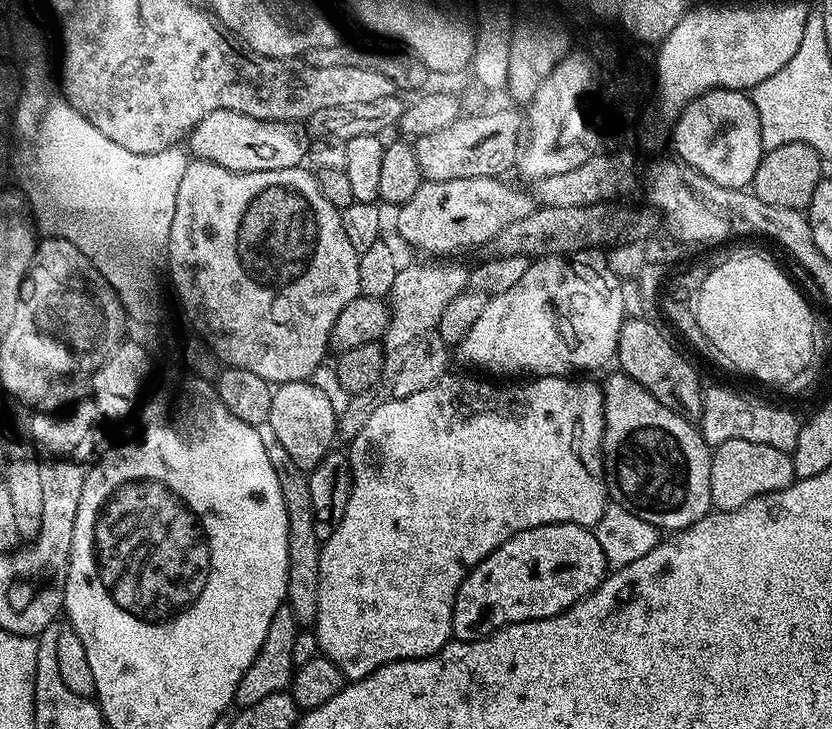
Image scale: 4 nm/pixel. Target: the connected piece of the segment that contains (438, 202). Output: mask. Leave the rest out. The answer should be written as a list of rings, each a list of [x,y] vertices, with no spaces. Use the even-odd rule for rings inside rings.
[[[499,177],[456,178],[444,182],[424,180],[406,203],[399,205],[396,212],[396,232],[410,245],[430,254],[450,254],[464,248],[491,243],[502,230],[521,218],[526,218],[542,205],[529,191],[520,192],[510,188]]]

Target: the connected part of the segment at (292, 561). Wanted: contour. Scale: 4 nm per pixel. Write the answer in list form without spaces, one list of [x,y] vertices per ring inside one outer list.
[[[277,440],[267,441],[268,453],[274,466],[274,474],[278,474],[278,486],[282,486],[282,498],[288,511],[288,595],[287,607],[292,609],[297,625],[312,626],[318,614],[318,566],[320,565],[320,549],[322,542],[314,534],[312,521],[312,503],[310,502],[310,486],[305,469],[299,468],[282,450]]]

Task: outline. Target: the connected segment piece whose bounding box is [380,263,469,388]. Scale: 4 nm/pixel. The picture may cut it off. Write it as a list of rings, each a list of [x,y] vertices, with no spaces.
[[[404,264],[395,275],[388,297],[391,320],[381,340],[383,350],[383,378],[381,385],[390,388],[402,370],[414,346],[423,336],[439,329],[442,310],[460,292],[468,288],[469,269],[460,264]]]

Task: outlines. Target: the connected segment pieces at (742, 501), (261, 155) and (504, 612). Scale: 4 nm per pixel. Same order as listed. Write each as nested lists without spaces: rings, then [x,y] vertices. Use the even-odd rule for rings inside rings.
[[[731,440],[712,448],[710,498],[713,509],[729,512],[741,508],[762,494],[789,488],[795,479],[796,471],[791,455],[782,450],[774,450],[774,446],[766,446],[762,442]]]
[[[214,110],[214,114],[206,114],[206,118],[202,118],[202,122],[198,122],[198,126],[194,126],[192,131],[188,133],[186,137],[186,148],[189,153],[197,160],[205,160],[206,162],[212,162],[218,166],[224,166],[226,170],[234,170],[235,172],[257,172],[258,170],[286,170],[287,168],[298,168],[305,163],[304,155],[308,152],[308,136],[303,123],[294,120],[259,120],[253,116],[247,116],[241,112],[235,112],[234,110]]]
[[[543,524],[522,530],[495,548],[462,582],[454,602],[453,637],[458,640],[480,640],[511,624],[557,616],[588,597],[604,581],[608,571],[602,546],[598,546],[598,538],[591,527],[583,524]]]

